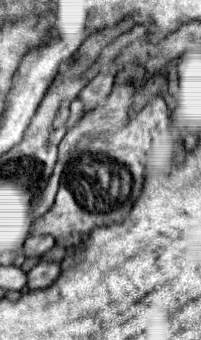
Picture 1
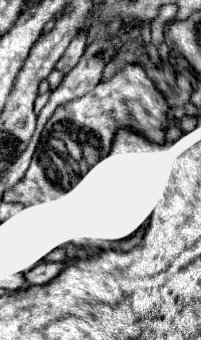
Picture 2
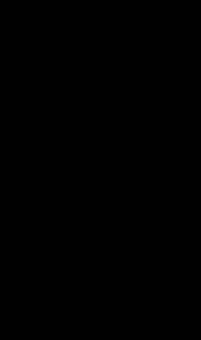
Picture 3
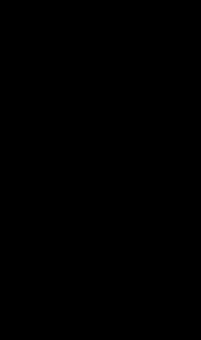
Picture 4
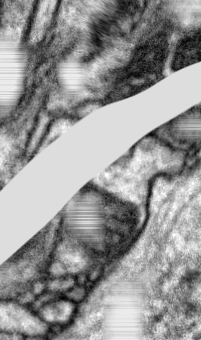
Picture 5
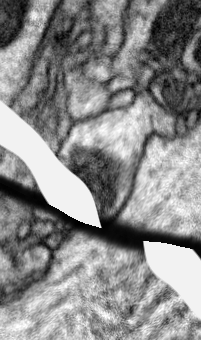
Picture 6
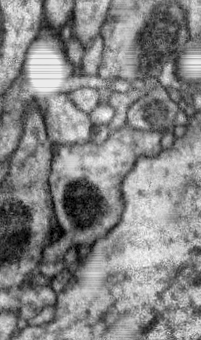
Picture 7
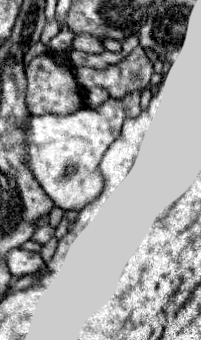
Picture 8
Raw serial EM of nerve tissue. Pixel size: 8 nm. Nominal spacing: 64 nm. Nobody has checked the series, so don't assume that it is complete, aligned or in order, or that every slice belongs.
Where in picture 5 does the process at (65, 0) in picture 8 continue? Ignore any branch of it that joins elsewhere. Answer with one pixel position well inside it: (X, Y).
(74, 55)

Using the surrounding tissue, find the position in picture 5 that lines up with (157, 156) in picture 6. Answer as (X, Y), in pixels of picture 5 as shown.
(162, 192)

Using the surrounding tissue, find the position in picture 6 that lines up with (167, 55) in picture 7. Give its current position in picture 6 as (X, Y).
(191, 32)

